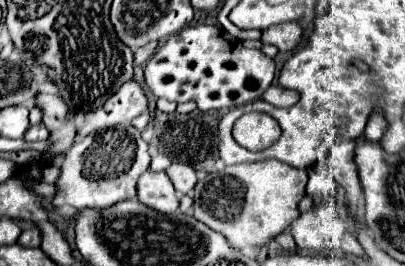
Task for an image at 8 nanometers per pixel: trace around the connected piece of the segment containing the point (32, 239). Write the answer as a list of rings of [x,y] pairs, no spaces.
[[[25,228],[25,230],[21,232],[21,236],[19,236],[17,242],[19,242],[21,246],[39,246],[41,236],[39,236],[39,232],[37,232],[35,228]]]

